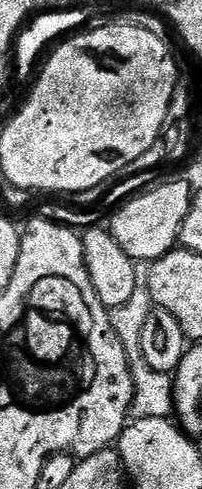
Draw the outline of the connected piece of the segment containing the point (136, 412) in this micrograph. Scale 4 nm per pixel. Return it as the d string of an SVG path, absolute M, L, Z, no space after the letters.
M139 273L136 292L132 292L132 300L120 304L120 308L109 310L110 319L116 336L120 336L120 344L124 344L124 356L128 356L128 368L132 372L132 384L134 385L133 417L170 418L174 408L174 379L164 372L156 372L156 368L148 368L148 360L144 360L144 347L140 344L140 335L144 332L144 320L148 320L152 309L149 285L149 273Z

